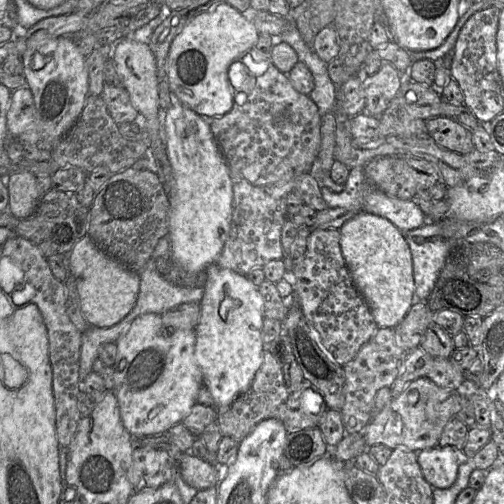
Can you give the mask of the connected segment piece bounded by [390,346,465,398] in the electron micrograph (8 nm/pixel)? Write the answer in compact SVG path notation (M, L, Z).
M418 346L407 351L400 372L390 387L392 398L399 396L413 380L420 377L429 378L445 390L456 390L465 381L464 371L449 358L433 357Z

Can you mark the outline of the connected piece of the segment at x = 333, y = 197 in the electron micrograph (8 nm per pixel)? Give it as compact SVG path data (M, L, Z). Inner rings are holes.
M356 167L350 169L349 176L345 182L344 190L335 193L327 187L321 188L321 195L328 208L347 208L350 210L365 211L388 219L402 232L417 229L426 223L427 217L414 200L402 200L392 198L369 184L364 168Z

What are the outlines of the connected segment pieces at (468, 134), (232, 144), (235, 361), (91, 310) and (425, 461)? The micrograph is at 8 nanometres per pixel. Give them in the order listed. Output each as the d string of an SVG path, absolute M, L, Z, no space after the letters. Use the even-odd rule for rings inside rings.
M437 116L426 121L429 135L443 149L466 155L475 149L472 131L456 121Z
M255 47L241 54L229 67L230 83L236 92L236 103L225 115L209 121L213 136L230 169L235 169L249 183L255 186L285 183L310 173L318 157L321 146L322 114L317 105L308 96L298 92L291 84L288 75L282 73L273 64L270 56L258 52ZM242 64L237 77L234 69Z
M211 264L204 274L200 317L195 328L195 359L215 408L231 404L251 385L263 360L263 300L258 287L245 275Z
M83 236L69 252L82 314L95 327L112 327L120 322L134 307L140 284L139 272L125 267L108 255L88 236Z
M438 446L438 447L419 451L417 453L417 462L421 468L423 477L432 486L432 488L446 489L449 488L455 482L457 478L458 466L460 464L459 455L457 454L457 451L461 451L461 450L455 450L452 447Z

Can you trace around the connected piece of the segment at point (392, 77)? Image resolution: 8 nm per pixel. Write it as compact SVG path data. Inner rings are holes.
M383 61L377 73L363 76L364 113L380 117L398 93L400 86L401 74L390 62Z

